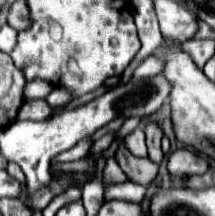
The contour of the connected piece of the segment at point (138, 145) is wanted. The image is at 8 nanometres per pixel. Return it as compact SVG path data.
M140 122L140 126L138 126L132 134L126 136L126 146L128 146L128 150L130 150L134 156L144 156L144 154L146 154L146 142L144 142L142 124L144 124L144 122Z

